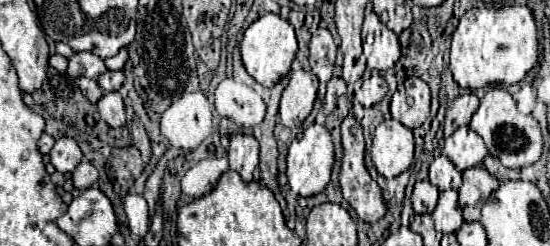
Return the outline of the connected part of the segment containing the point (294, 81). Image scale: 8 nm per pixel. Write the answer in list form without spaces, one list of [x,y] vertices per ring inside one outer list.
[[[293,70],[289,74],[289,84],[283,90],[279,104],[279,122],[283,126],[295,128],[309,116],[313,110],[313,102],[317,96],[317,88],[313,86],[311,74],[305,70]]]

